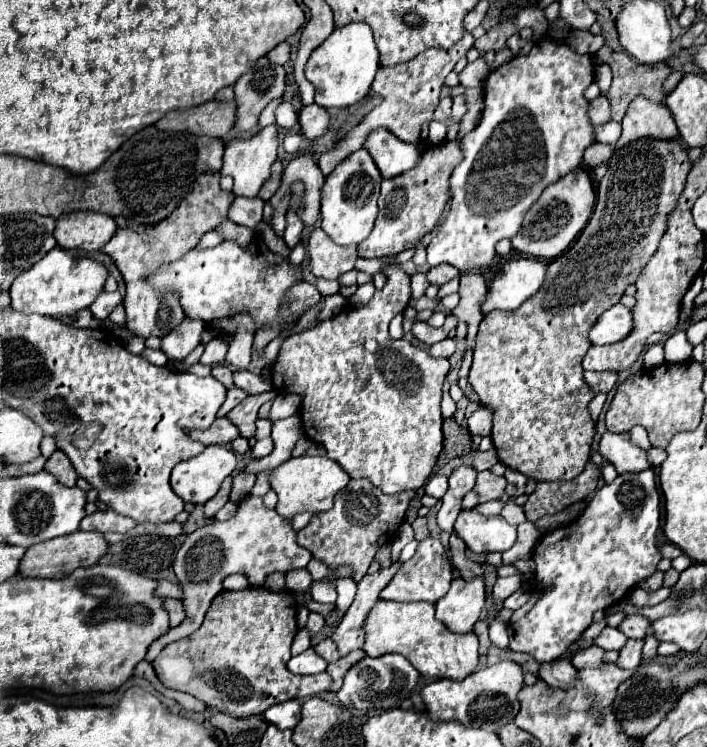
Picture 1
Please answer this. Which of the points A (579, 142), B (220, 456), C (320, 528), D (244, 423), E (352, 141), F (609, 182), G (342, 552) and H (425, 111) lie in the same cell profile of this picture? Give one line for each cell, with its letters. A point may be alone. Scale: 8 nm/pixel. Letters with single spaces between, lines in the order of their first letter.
A
B
C G
D
E H
F

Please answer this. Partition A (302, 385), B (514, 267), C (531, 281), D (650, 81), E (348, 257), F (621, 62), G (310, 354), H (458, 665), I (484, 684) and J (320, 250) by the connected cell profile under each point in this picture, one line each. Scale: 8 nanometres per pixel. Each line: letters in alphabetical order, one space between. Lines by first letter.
A G
B C
D F
E J
H
I

